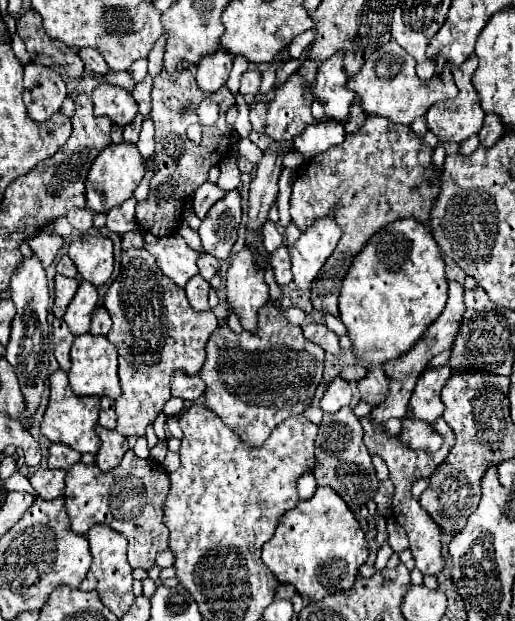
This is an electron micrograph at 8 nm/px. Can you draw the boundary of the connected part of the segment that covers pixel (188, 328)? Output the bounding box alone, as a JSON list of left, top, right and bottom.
[104,247,218,437]

